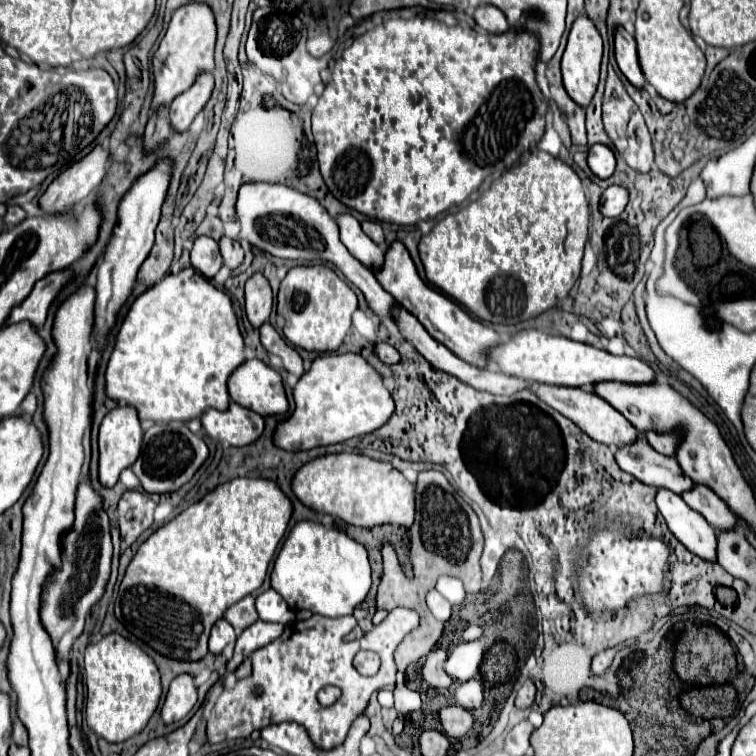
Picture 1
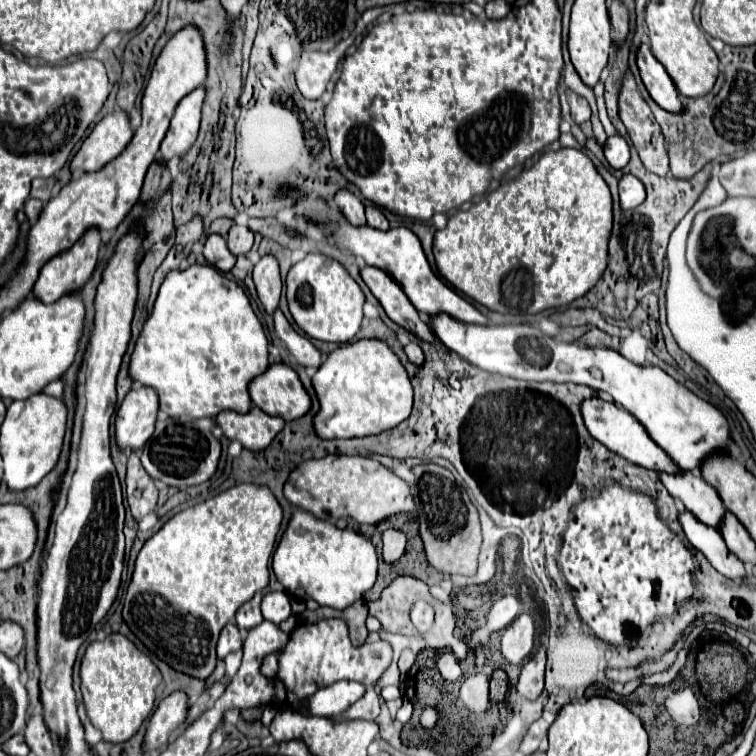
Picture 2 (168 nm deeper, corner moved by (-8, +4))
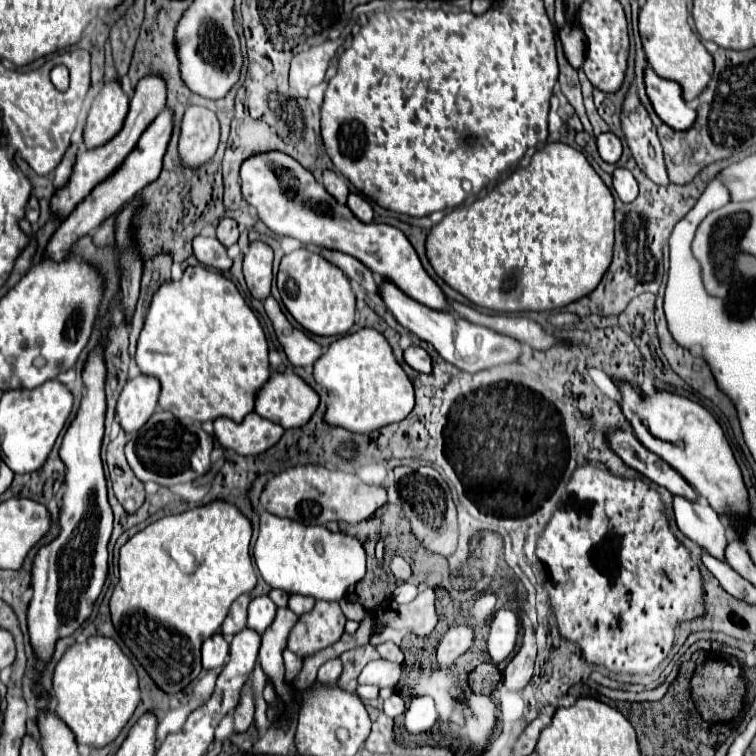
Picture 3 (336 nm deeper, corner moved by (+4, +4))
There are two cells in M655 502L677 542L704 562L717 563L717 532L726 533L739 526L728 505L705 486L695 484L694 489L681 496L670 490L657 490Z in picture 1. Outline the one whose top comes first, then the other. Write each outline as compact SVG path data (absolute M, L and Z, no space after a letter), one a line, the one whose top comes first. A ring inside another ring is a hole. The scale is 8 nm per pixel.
M695 484L694 489L681 496L692 510L704 517L713 530L726 533L739 526L736 515L714 491L708 490L708 487Z
M657 490L655 502L681 546L704 562L717 563L717 531L705 522L702 515L692 510L682 496L670 490Z

